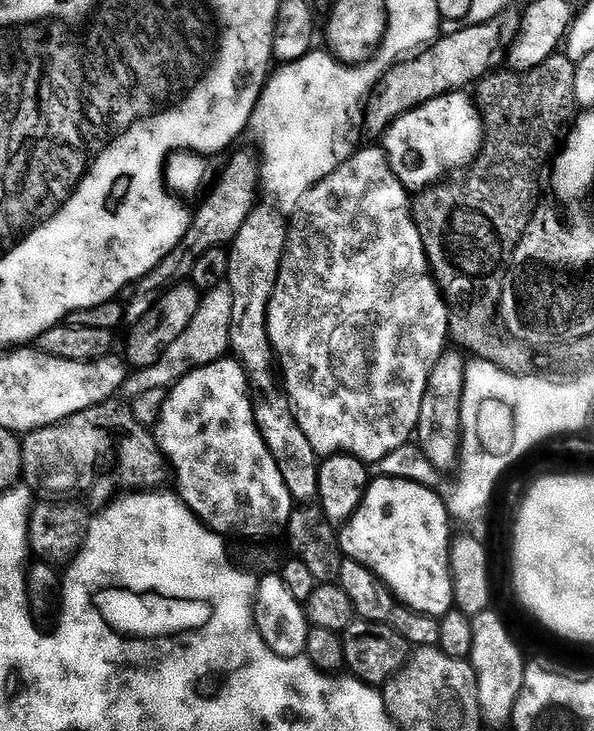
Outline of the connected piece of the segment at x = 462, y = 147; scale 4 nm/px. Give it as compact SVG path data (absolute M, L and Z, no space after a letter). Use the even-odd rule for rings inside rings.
M467 91L447 92L444 96L410 109L403 116L397 117L382 136L382 147L388 155L394 174L409 190L431 188L443 181L451 172L459 173L467 169L476 160L481 146L484 144L484 121L480 118L480 110L476 101Z

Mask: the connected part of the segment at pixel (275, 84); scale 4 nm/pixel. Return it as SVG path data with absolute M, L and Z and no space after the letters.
M324 50L307 52L302 59L275 69L274 75L260 91L250 121L251 131L256 131L256 136L260 139L258 156L262 161L260 175L265 189L269 188L274 195L281 196L284 200L295 202L315 184L322 182L335 168L340 167L342 160L337 153L337 129L345 113L345 101L360 86L360 76L355 73L354 67L343 66Z

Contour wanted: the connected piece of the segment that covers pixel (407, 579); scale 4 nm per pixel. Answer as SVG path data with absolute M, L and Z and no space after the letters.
M380 476L373 479L368 484L363 492L360 504L356 508L356 512L346 521L346 523L339 529L340 545L339 551L345 557L349 554L368 554L368 560L384 560L384 576L388 578L390 587L387 589L391 595L396 595L401 605L406 608L413 608L415 612L420 612L424 616L434 616L443 618L453 611L454 597L452 594L452 573L448 566L448 550L450 547L450 535L448 536L448 512L444 509L443 504L436 498L437 493L433 489L427 488L424 485L416 484L410 480L400 480L398 477Z

